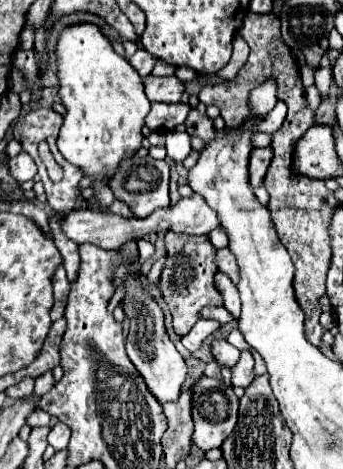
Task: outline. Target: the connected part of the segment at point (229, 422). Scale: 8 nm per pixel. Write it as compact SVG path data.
M207 375L197 377L191 383L191 391L193 391L193 423L195 423L193 443L203 451L221 447L221 443L229 437L229 433L237 423L237 409L239 409L237 395L233 393L231 387L225 387L221 379L207 377Z

